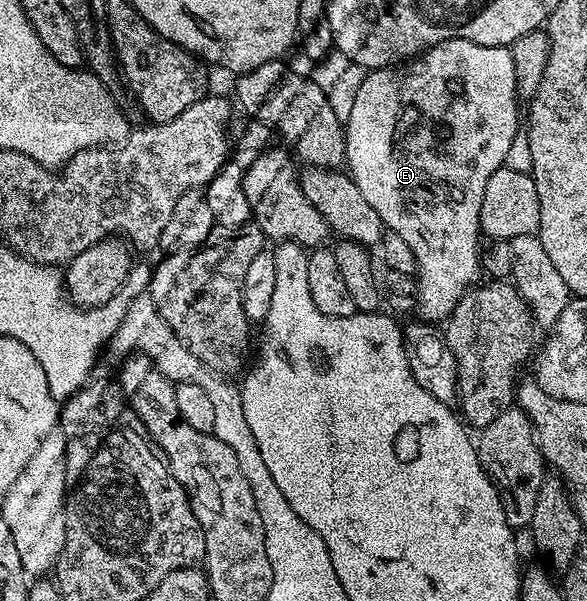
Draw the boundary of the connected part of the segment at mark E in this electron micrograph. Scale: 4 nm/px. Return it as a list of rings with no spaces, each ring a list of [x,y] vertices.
[[[451,38],[425,50],[423,54],[395,66],[383,70],[365,73],[362,88],[358,88],[358,96],[354,96],[354,108],[350,108],[350,116],[346,119],[346,134],[349,139],[356,138],[354,154],[360,158],[376,158],[376,194],[374,205],[378,216],[391,233],[402,236],[406,244],[414,252],[416,273],[414,281],[416,292],[414,303],[420,309],[425,323],[440,324],[447,319],[458,304],[462,295],[467,294],[476,277],[481,277],[480,256],[482,253],[482,235],[480,233],[480,213],[482,212],[482,196],[486,196],[486,184],[490,176],[499,166],[505,165],[510,144],[515,134],[522,130],[522,110],[519,110],[516,96],[516,77],[514,76],[514,60],[512,51],[507,46],[487,46],[474,44],[470,40]]]

